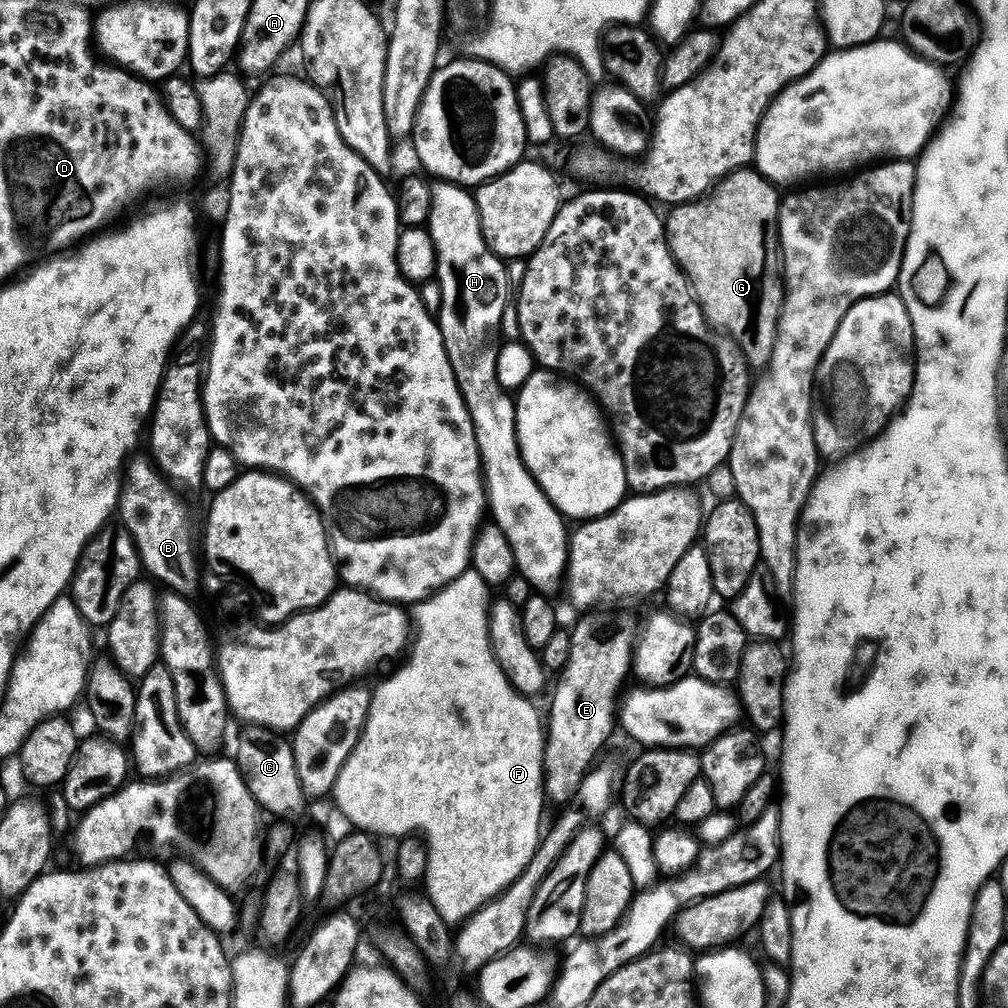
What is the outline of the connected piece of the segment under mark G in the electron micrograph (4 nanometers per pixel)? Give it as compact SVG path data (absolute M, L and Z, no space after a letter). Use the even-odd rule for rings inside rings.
M741 170L732 172L724 177L713 187L707 196L700 197L699 200L691 200L688 204L677 204L671 209L672 213L667 213L666 227L668 230L668 245L674 254L674 258L678 262L678 266L688 278L689 284L692 285L692 293L695 294L696 300L704 309L710 324L726 333L731 339L736 341L741 351L744 352L748 362L751 365L760 367L760 370L767 369L768 363L772 361L774 354L774 346L776 345L776 335L778 334L778 326L780 325L780 316L784 312L784 297L786 295L786 281L784 278L784 261L780 250L780 205L782 196L777 185L768 180L759 170Z

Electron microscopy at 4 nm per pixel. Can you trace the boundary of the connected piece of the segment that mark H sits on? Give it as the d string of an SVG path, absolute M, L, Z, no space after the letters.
M436 182L432 184L432 213L428 219L426 225L427 231L432 234L432 241L436 247L436 276L438 277L438 283L442 290L442 306L438 313L438 323L440 326L440 333L444 339L444 345L448 351L448 357L452 363L452 369L456 375L456 381L460 387L460 393L462 398L466 402L468 407L468 413L472 416L472 421L476 427L476 437L478 438L478 446L480 447L480 463L484 470L484 478L486 481L486 498L490 503L490 512L496 515L494 520L495 527L500 529L506 539L510 542L510 546L514 550L514 558L516 559L516 567L521 577L525 576L530 583L533 584L535 591L540 594L553 594L560 588L560 579L565 579L566 573L570 568L570 528L566 523L565 517L560 515L560 511L552 505L548 495L540 489L540 483L535 480L530 474L530 470L524 465L524 459L520 453L520 442L518 440L518 434L516 433L516 400L513 399L503 385L499 382L499 356L500 348L498 345L502 340L501 324L503 322L503 314L510 308L510 296L508 300L508 272L506 269L505 261L501 260L500 257L494 255L490 249L488 249L488 243L484 237L484 231L482 230L482 222L480 221L480 215L478 214L478 206L476 205L475 195L467 187L459 184L450 184L447 182Z

